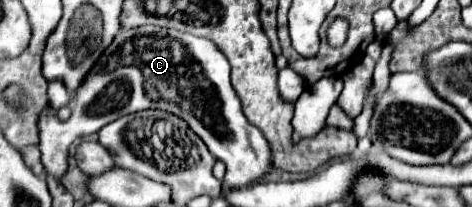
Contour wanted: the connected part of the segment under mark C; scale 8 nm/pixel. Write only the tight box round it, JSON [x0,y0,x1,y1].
[38,24,274,190]

